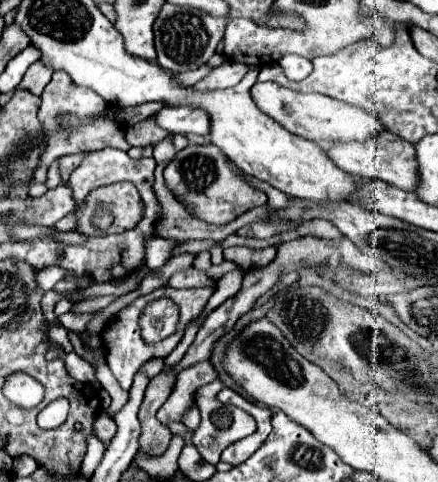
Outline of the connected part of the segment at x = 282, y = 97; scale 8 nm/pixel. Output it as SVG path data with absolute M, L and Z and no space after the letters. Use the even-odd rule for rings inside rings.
M259 83L253 87L253 99L257 107L273 117L279 125L283 125L289 133L297 137L305 137L315 143L333 143L333 141L373 141L377 133L385 131L381 121L355 105L341 103L327 95L313 95L313 93L297 93L277 83Z

